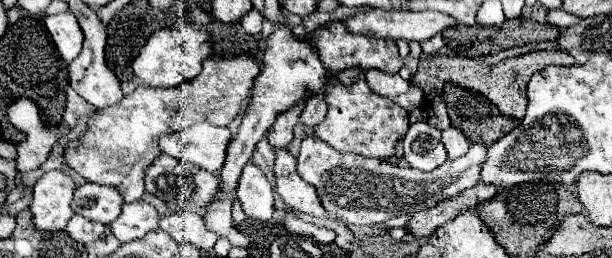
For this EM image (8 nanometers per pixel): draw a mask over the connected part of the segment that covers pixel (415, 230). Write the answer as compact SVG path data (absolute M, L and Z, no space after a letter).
M478 183L476 187L470 187L468 191L462 191L458 197L444 199L436 207L418 211L416 215L410 217L410 221L406 223L406 229L414 239L426 239L438 227L452 221L454 217L458 217L466 211L474 211L474 207L478 203L482 203L486 199L492 199L492 195L496 195L494 185Z

